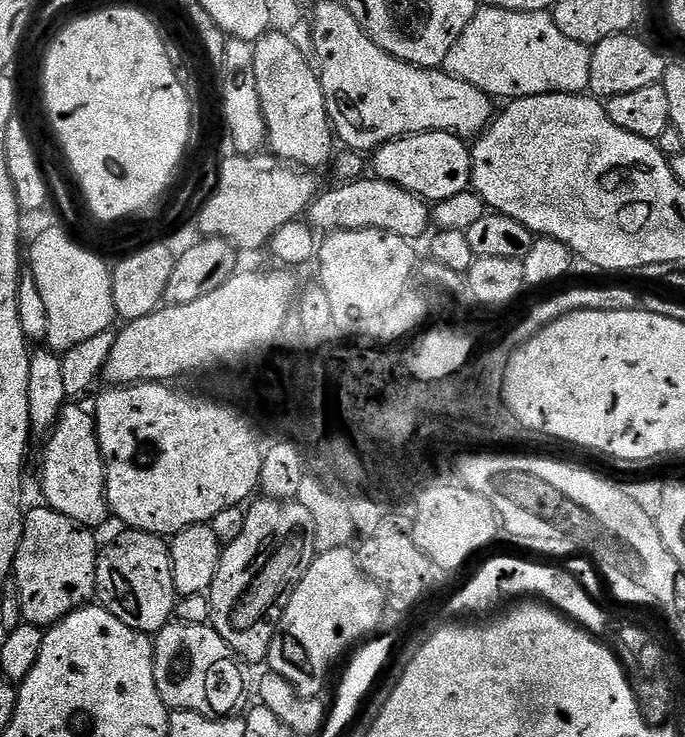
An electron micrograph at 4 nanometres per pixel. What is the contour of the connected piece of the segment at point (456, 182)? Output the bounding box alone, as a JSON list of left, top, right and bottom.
[370,132,472,202]

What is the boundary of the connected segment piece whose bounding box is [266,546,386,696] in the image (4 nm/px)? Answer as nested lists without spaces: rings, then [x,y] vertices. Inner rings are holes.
[[[351,547],[317,555],[310,570],[306,570],[302,582],[298,582],[294,594],[290,594],[290,602],[286,602],[286,610],[276,626],[276,636],[270,642],[267,667],[277,672],[286,682],[290,682],[298,694],[316,696],[328,676],[328,671],[335,666],[336,659],[348,652],[347,644],[355,639],[363,641],[376,632],[375,628],[384,620],[384,604],[386,608],[384,589],[360,568],[357,553]]]

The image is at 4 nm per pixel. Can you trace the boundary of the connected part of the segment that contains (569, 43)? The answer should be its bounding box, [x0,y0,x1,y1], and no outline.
[442,7,592,102]

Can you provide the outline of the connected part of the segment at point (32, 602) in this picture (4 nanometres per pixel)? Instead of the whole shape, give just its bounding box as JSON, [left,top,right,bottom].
[12,507,98,630]

